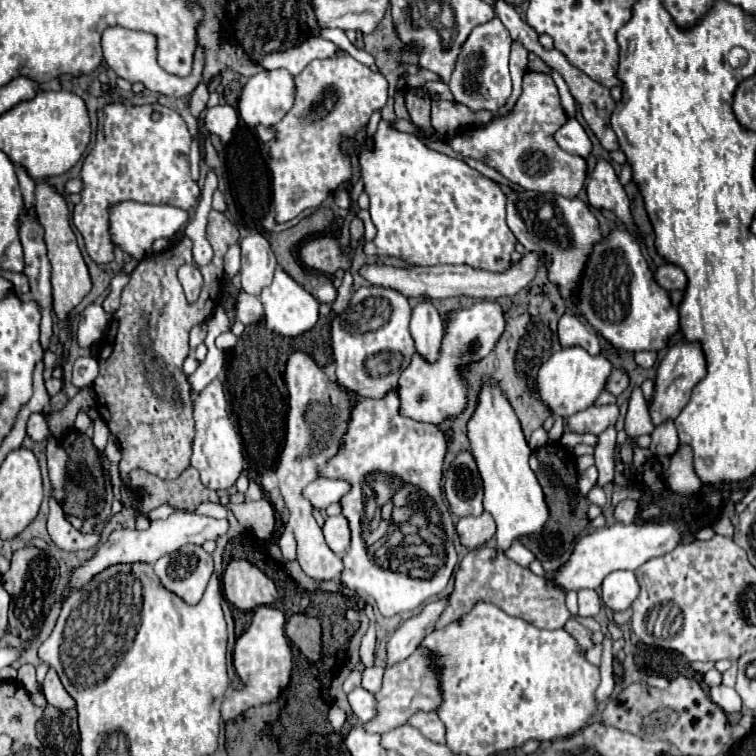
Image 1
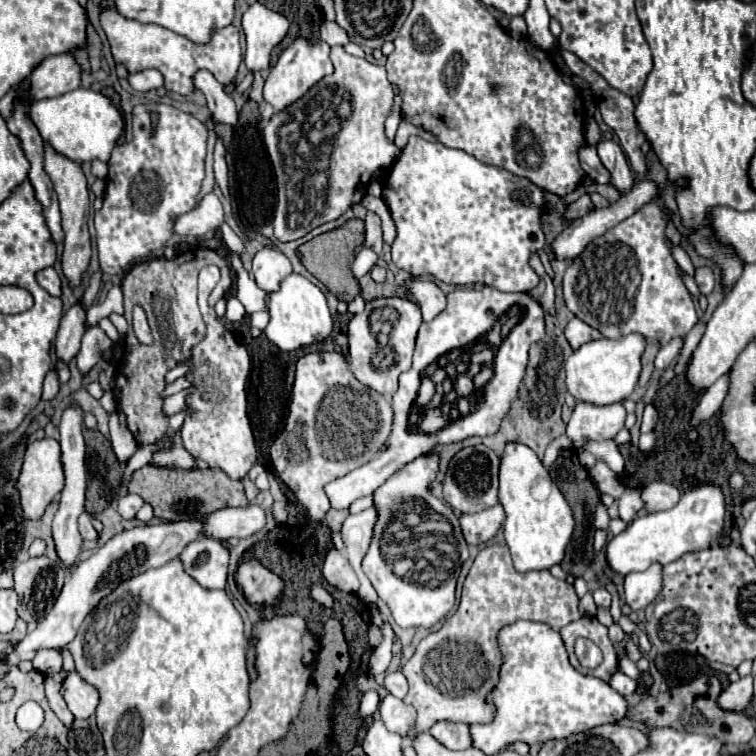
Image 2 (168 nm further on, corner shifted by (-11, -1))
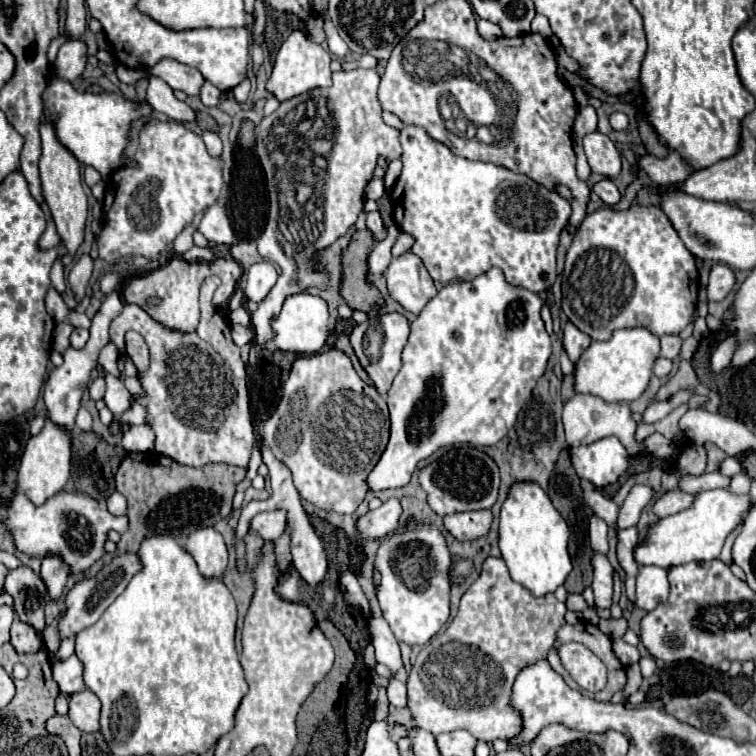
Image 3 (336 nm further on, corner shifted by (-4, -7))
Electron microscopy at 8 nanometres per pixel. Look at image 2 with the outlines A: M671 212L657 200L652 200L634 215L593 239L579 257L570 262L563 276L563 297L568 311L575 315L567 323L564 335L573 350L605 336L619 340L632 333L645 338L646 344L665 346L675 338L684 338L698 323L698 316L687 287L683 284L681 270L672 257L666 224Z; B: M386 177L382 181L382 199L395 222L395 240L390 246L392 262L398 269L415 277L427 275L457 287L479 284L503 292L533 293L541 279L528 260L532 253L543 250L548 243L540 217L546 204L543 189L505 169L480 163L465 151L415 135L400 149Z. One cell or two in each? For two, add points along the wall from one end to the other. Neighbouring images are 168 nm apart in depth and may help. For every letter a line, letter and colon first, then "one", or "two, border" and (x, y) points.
A: two, border (575, 316), (594, 327), (603, 336)
B: one

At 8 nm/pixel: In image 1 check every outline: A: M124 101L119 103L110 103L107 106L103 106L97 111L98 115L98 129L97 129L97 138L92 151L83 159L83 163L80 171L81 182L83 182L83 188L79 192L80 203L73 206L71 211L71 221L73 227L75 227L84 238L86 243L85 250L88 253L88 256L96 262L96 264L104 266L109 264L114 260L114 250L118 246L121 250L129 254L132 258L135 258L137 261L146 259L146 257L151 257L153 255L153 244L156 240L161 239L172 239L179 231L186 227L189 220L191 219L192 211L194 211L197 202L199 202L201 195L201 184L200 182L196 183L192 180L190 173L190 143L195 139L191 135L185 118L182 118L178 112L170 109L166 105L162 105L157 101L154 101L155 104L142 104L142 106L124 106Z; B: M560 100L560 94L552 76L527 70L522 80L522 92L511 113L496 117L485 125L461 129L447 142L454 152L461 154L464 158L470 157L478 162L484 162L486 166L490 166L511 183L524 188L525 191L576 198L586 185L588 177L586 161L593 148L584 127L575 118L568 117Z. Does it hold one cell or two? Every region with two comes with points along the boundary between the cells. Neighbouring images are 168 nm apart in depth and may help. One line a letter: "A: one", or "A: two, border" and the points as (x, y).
A: two, border (191, 212), (166, 204), (128, 200), (116, 203), (109, 210), (108, 229), (117, 245)
B: two, border (569, 118), (552, 134), (553, 137), (565, 151), (586, 159)

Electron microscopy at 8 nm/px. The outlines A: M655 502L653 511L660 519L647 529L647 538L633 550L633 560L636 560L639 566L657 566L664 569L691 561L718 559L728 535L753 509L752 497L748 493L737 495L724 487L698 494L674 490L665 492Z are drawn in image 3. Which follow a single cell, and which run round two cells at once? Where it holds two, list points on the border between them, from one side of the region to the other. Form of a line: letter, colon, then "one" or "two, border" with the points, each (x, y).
A: two, border (697, 494), (688, 508), (660, 518)

